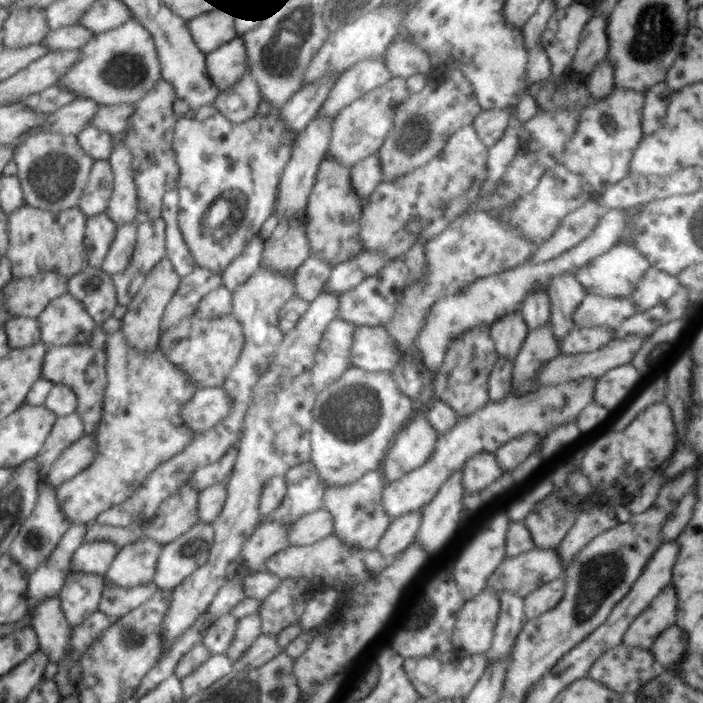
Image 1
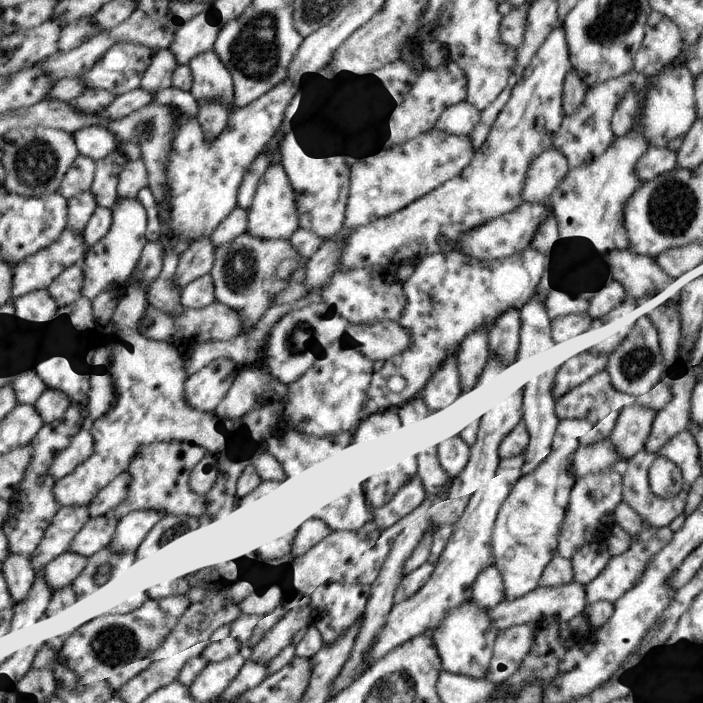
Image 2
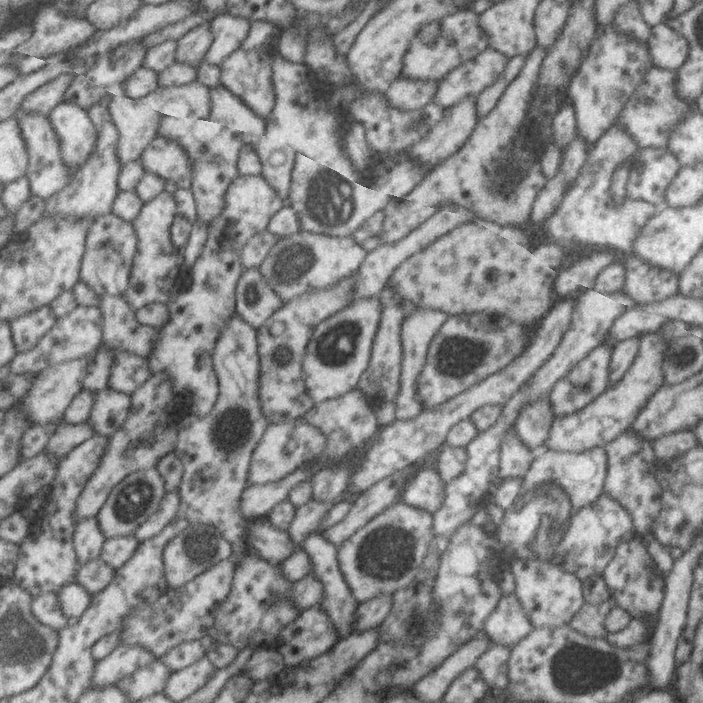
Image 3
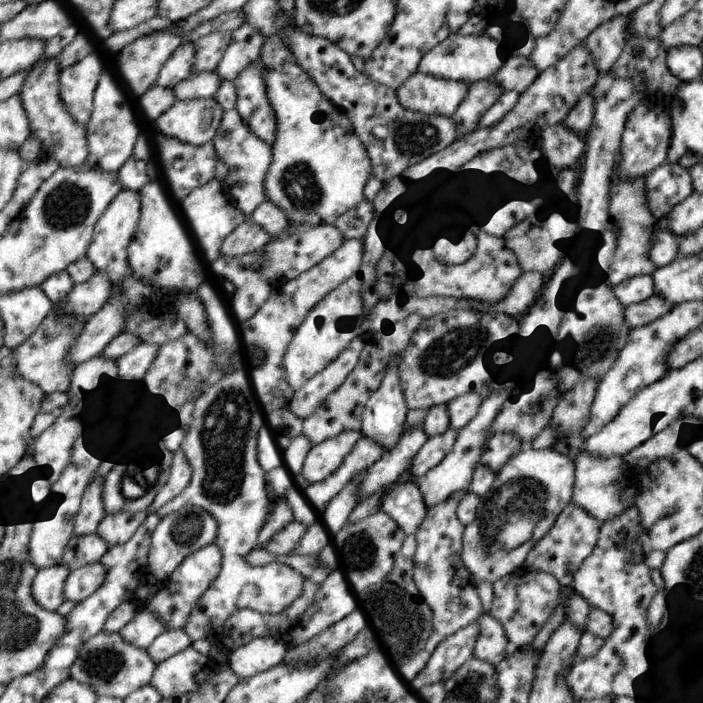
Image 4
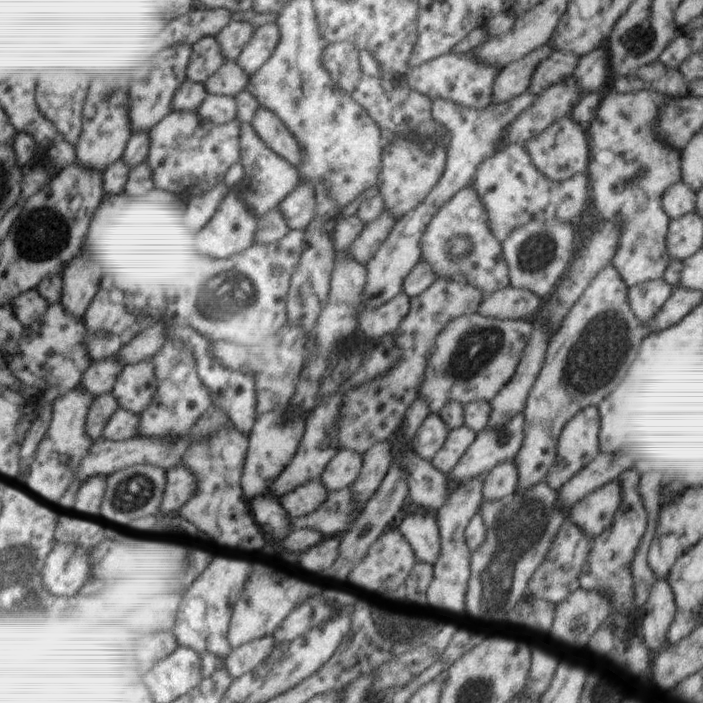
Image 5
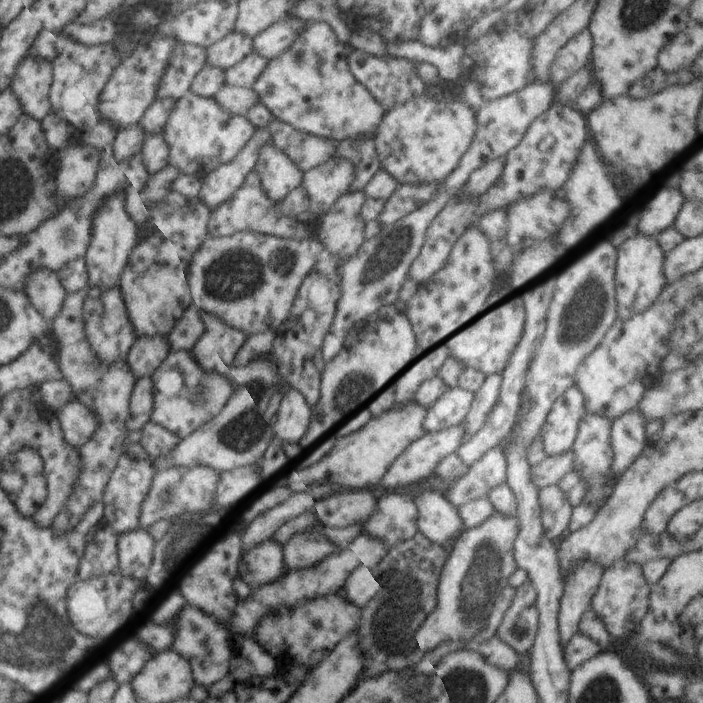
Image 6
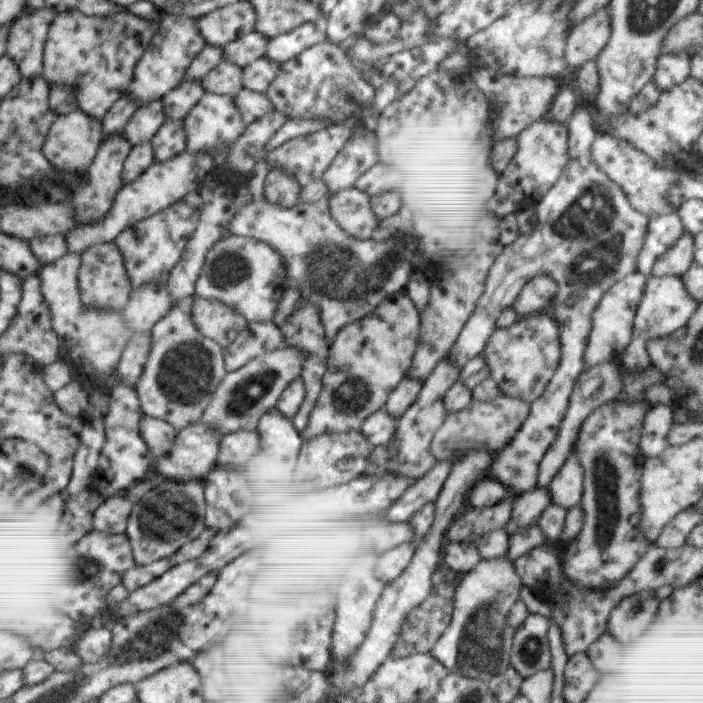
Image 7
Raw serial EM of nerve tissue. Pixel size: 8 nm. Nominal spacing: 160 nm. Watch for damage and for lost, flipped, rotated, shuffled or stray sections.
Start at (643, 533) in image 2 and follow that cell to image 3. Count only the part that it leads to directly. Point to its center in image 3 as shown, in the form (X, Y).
(591, 621)

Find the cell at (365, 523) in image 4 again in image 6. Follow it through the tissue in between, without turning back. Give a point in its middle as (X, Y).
(395, 521)

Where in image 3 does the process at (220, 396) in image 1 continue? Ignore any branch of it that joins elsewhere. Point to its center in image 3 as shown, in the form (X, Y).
(282, 341)

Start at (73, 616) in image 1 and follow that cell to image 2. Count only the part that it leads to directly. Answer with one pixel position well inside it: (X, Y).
(63, 570)

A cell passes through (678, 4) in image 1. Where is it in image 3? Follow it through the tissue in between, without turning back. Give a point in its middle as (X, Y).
(615, 67)

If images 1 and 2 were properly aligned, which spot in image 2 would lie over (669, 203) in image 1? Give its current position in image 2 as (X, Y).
(632, 184)

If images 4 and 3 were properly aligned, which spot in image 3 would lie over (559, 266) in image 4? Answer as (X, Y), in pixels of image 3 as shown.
(549, 255)

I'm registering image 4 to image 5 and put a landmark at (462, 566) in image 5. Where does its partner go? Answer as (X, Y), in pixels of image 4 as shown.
(457, 550)

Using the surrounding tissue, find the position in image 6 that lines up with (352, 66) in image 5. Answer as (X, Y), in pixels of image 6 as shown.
(355, 60)

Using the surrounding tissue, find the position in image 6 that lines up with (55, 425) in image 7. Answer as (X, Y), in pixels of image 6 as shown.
(72, 448)

